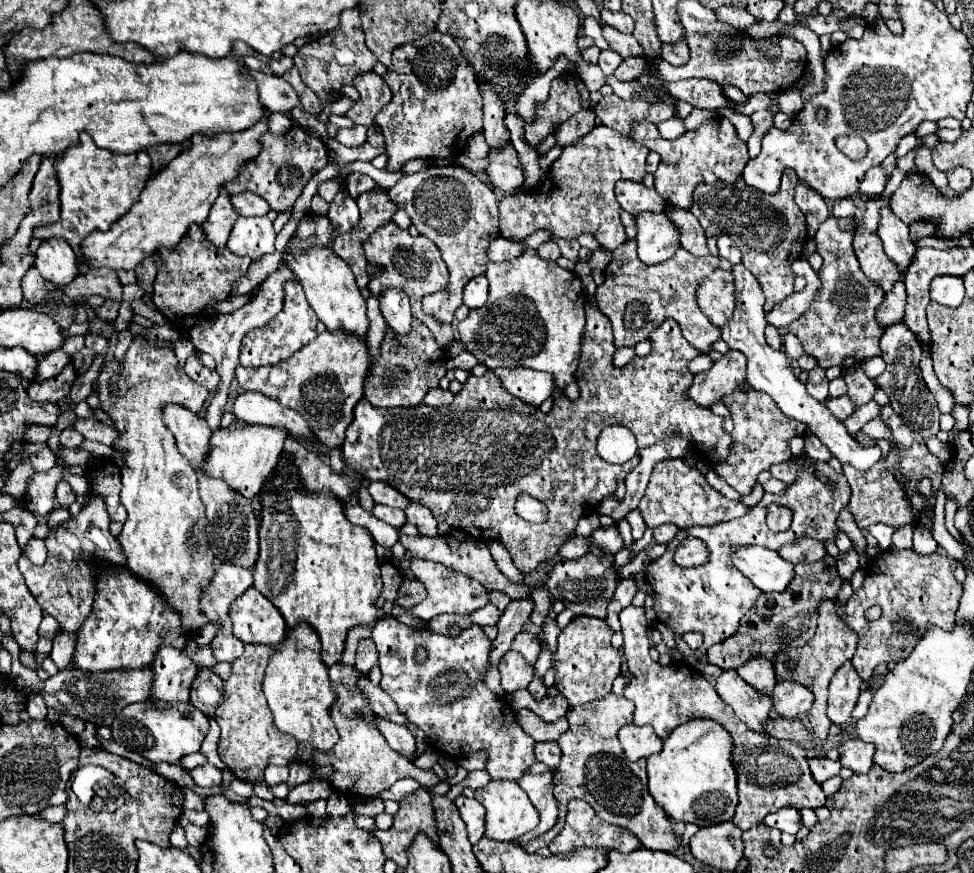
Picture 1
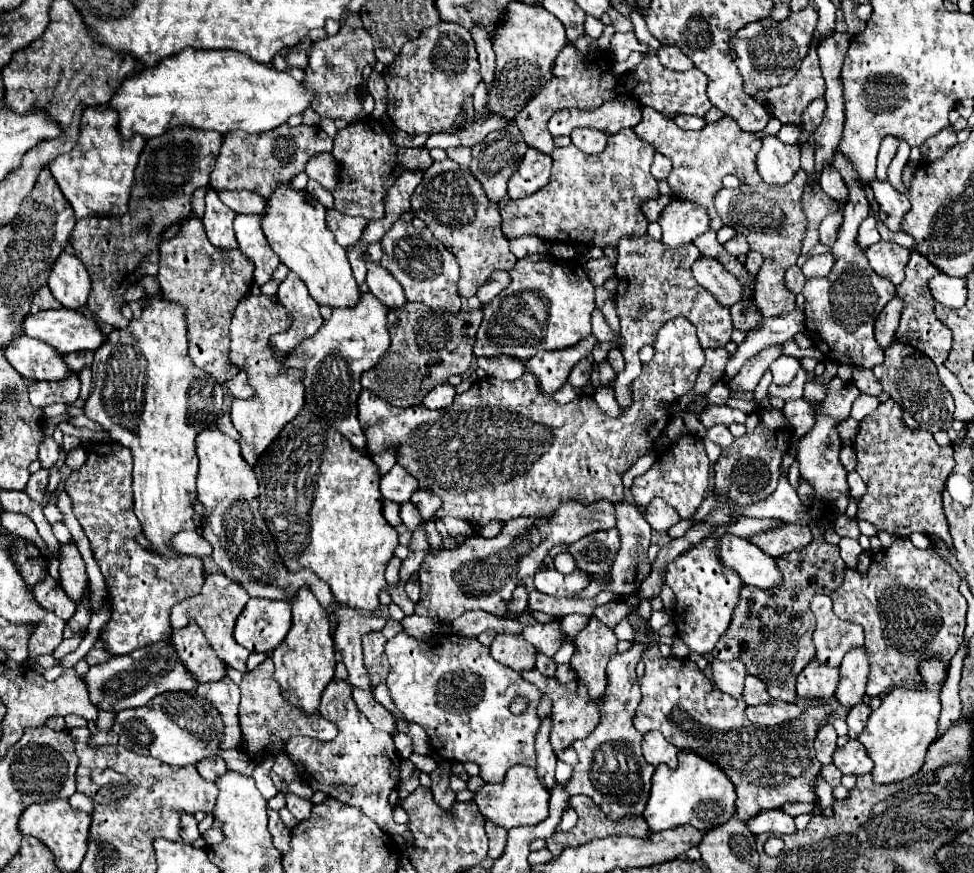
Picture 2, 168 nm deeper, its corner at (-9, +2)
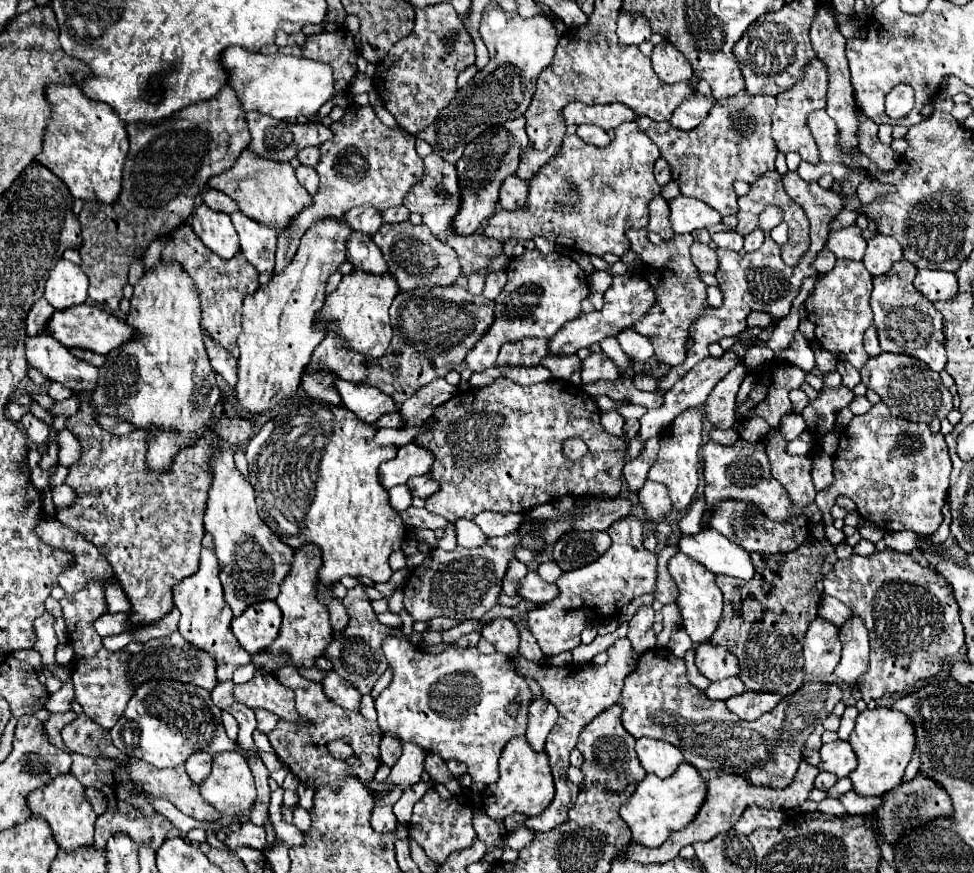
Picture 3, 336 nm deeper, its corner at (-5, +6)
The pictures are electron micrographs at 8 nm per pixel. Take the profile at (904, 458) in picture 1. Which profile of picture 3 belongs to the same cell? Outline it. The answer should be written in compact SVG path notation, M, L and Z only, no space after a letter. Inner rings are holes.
M880 401L866 415L854 417L840 437L838 451L834 453L834 481L824 491L816 493L816 505L820 507L824 521L833 524L830 515L838 497L850 497L856 503L858 513L880 527L882 531L914 531L922 535L932 535L942 523L942 505L948 493L948 477L952 471L952 461L942 433L932 433L928 423L910 423L906 419L894 417L888 407Z

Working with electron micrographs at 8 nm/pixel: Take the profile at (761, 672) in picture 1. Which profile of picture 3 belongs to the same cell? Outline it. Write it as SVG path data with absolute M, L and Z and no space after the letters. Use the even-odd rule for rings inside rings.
M730 677L730 679L724 679L724 681L710 683L710 687L706 689L706 695L708 695L710 699L722 699L722 701L726 701L728 697L738 695L738 693L742 693L742 691L746 691L744 683L742 683L738 677Z

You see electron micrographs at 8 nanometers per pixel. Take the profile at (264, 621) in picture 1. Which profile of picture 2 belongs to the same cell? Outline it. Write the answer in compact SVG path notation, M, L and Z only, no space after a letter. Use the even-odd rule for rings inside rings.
M250 599L242 609L234 639L248 651L272 651L278 647L292 627L292 609L288 601Z

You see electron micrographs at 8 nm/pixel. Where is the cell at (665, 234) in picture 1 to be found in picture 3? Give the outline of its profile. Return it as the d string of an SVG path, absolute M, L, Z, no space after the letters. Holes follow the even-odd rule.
M676 197L670 203L670 223L676 233L692 233L696 229L706 229L718 225L722 217L710 205L694 197Z

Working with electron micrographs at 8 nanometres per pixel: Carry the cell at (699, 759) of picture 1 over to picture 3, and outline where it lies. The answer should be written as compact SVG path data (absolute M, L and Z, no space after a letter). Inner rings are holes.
M682 763L678 771L668 779L646 775L646 779L638 783L634 795L620 807L620 817L632 831L630 841L644 847L660 847L672 831L686 827L696 817L698 809L704 803L704 797L706 797L704 779L696 771L696 767L692 767L690 763Z

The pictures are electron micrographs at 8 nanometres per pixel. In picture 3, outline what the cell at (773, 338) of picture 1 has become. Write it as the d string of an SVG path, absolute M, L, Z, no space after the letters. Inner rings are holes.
M738 365L708 395L704 403L704 413L706 413L706 421L710 421L712 427L732 429L736 421L736 413L734 413L736 395L744 377L746 377L746 367Z

